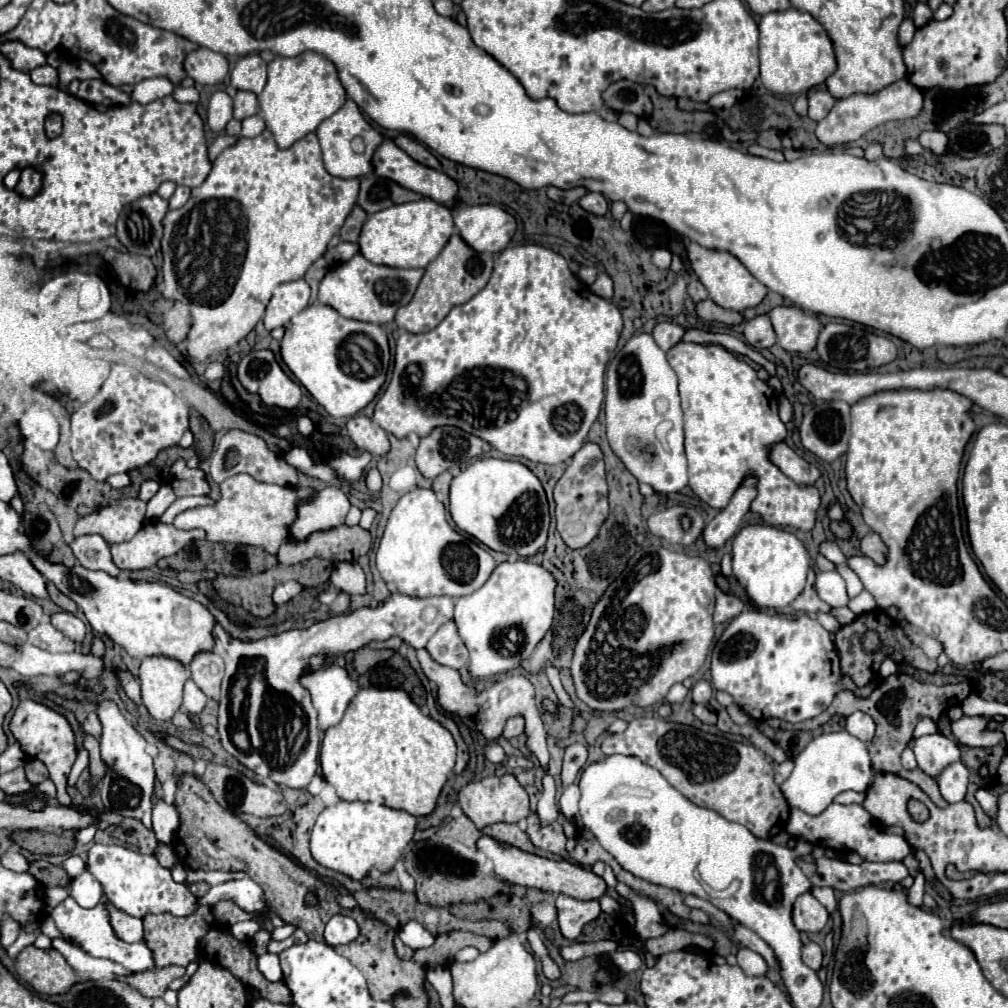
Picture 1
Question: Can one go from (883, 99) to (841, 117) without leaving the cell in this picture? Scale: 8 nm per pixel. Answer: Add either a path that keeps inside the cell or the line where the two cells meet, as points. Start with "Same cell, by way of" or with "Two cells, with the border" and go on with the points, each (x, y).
Same cell, by way of (853, 122)

